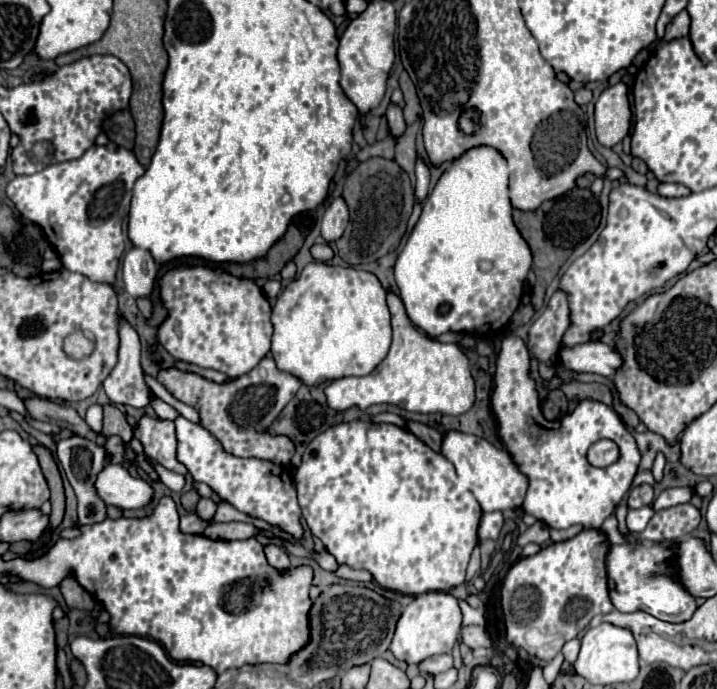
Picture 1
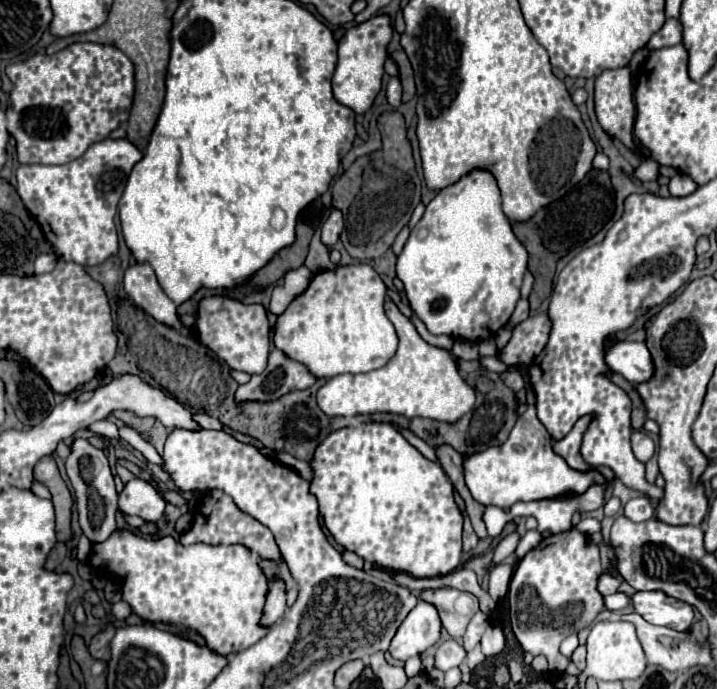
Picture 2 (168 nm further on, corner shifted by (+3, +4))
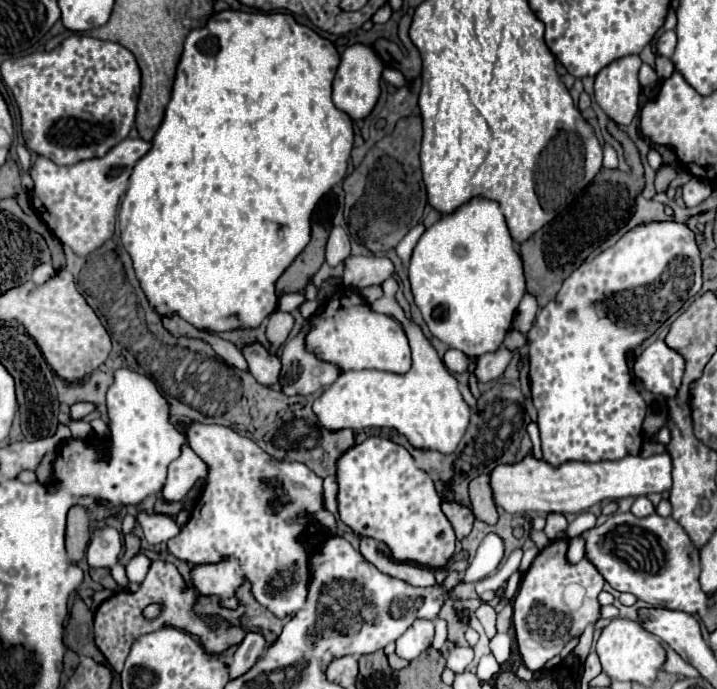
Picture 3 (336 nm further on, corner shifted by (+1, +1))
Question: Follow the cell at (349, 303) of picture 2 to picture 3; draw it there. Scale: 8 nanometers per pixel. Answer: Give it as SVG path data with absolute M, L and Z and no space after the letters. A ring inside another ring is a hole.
M341 289L341 293L335 293L325 311L313 319L307 335L307 349L319 359L339 365L343 371L379 369L403 375L411 367L411 347L403 327L389 315L375 313L353 289Z

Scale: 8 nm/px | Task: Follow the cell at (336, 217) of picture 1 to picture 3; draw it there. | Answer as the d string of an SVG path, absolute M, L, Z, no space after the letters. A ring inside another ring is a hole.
M341 227L331 229L331 237L327 241L327 263L331 267L341 265L351 255L351 241L349 235Z

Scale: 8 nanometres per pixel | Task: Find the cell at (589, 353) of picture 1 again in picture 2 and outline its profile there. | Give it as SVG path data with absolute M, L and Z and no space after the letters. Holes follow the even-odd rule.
M615 342L603 356L609 370L623 374L629 382L645 382L653 374L651 354L645 342Z

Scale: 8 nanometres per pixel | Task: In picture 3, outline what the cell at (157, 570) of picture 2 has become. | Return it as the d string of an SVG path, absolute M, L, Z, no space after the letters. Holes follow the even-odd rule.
M221 561L213 565L197 565L191 571L191 587L199 597L203 595L221 595L225 607L237 607L235 589L243 583L243 577L237 571L237 563Z

